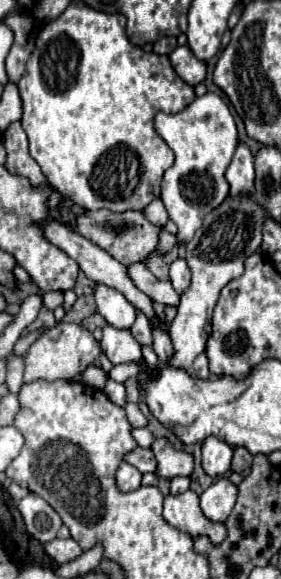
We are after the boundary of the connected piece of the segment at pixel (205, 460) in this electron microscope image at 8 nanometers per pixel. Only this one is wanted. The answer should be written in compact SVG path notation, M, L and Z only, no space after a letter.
M208 437L202 443L202 467L210 477L222 477L230 471L232 447L218 437Z

